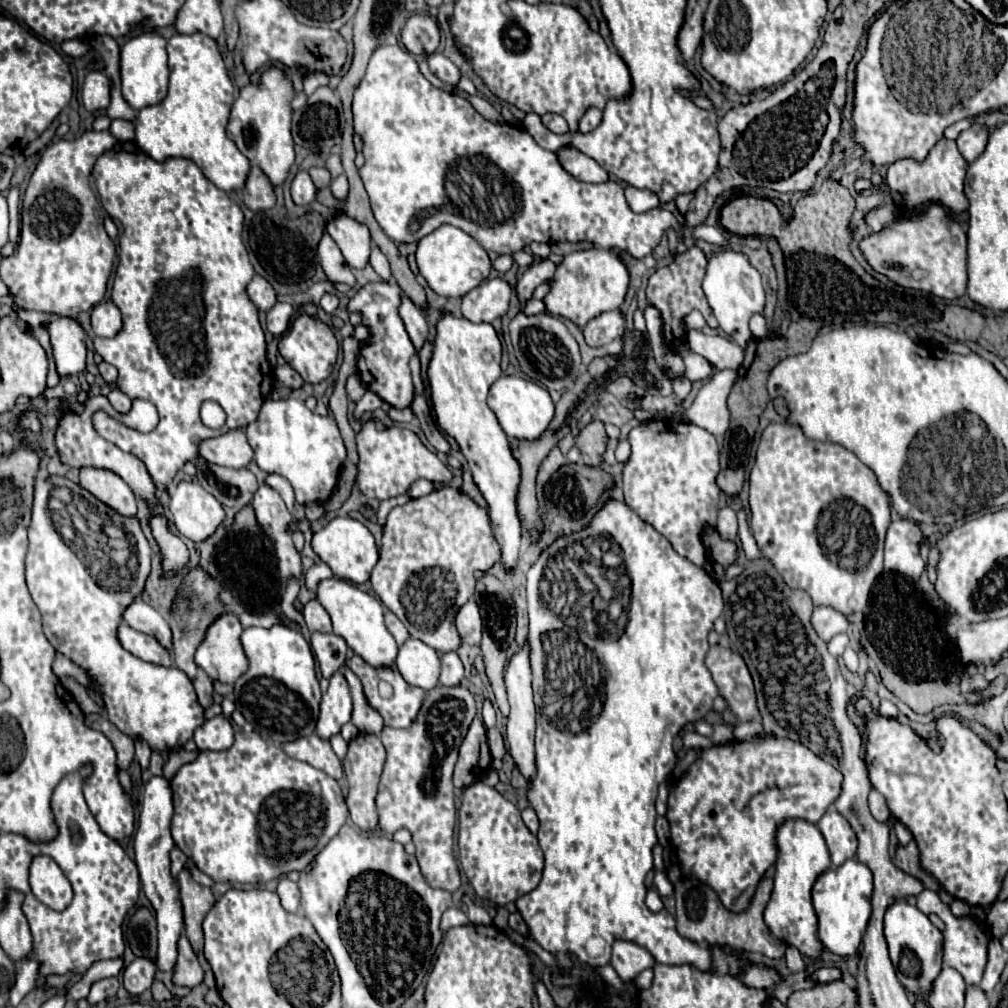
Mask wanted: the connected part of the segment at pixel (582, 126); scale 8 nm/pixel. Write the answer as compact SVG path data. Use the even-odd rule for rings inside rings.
M590 108L590 110L582 116L582 120L580 120L580 124L578 124L578 132L582 132L582 134L592 132L594 128L598 128L600 122L602 122L602 110Z

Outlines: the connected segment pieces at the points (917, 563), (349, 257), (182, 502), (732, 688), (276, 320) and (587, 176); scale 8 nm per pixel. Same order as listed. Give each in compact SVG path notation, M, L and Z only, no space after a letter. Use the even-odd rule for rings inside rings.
M896 520L890 524L884 546L884 568L900 572L914 582L924 572L924 560L920 556L920 544L924 536L916 522Z
M334 216L328 220L326 232L342 250L350 268L362 270L370 258L370 232L366 226L350 220L348 216Z
M180 482L170 490L168 510L178 532L192 542L202 542L224 520L222 504L196 482Z
M710 646L710 652L706 656L706 666L720 694L728 700L728 706L738 716L738 720L746 722L758 714L752 676L742 656L722 646Z
M276 302L276 306L268 312L266 316L266 322L268 322L268 332L272 336L282 336L288 326L290 326L290 318L292 318L294 310L290 304L284 304L284 302Z
M564 148L558 152L560 164L578 180L582 182L592 182L592 184L604 184L608 182L608 172L600 168L592 158L586 154L574 150L574 148Z

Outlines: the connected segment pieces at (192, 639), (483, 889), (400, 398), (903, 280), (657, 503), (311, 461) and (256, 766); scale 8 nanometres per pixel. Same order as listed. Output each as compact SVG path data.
M202 568L188 570L184 574L184 582L178 588L178 596L176 596L174 604L172 604L172 612L168 616L168 622L170 622L170 628L172 628L174 664L176 664L176 668L180 668L192 680L192 684L196 688L196 694L198 694L198 702L200 702L202 708L210 708L212 706L212 690L214 688L212 688L210 676L206 676L206 672L202 672L202 668L198 668L198 664L194 662L194 652L196 652L198 644L202 642L204 632L212 624L212 620L216 616L220 616L222 612L226 612L226 608L222 606L220 596L218 596L222 586L224 586L222 582L212 580Z
M474 782L464 790L458 820L458 858L480 898L504 906L538 886L544 856L536 836L528 832L520 818L520 810L512 802L494 788Z
M373 282L360 288L348 302L348 312L360 312L362 326L366 326L370 332L370 338L358 350L356 374L362 378L364 386L370 392L378 394L392 408L408 408L414 398L414 384L408 360L416 354L416 348L408 340L408 332L404 330L404 324L398 316L400 296L402 290L397 283L390 282L385 285L383 282Z
M930 204L912 218L896 220L880 234L870 234L860 242L868 264L904 288L916 288L934 296L954 300L966 292L966 232L948 218L940 204Z
M646 420L630 430L628 442L632 448L632 454L628 462L624 464L622 472L622 492L624 502L648 524L652 524L670 544L672 548L688 558L698 568L704 568L704 564L710 560L708 550L702 542L702 530L704 528L716 528L718 518L718 500L720 500L720 488L716 484L716 476L720 472L720 450L716 438L686 422L676 420Z
M286 398L286 400L276 400L276 402L266 400L262 404L258 420L248 424L246 436L248 436L248 442L254 450L254 460L258 462L258 466L264 472L276 472L276 474L284 476L292 484L298 504L304 506L304 504L310 504L310 502L318 502L318 504L328 502L328 498L336 490L340 466L346 458L346 448L344 448L344 442L342 442L342 436L338 432L338 426L336 426L334 418L310 412L304 406L304 402L300 402L296 398Z
M238 732L232 748L224 752L202 750L196 760L180 768L180 776L176 774L170 784L174 790L172 838L214 882L262 884L292 870L304 870L348 820L348 808L334 778L286 756L282 748L262 740L256 732Z

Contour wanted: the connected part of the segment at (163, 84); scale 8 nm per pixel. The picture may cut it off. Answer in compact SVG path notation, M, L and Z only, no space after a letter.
M144 32L132 36L120 50L120 74L122 96L138 112L144 106L158 104L168 92L168 64L166 64L166 40L158 32Z

